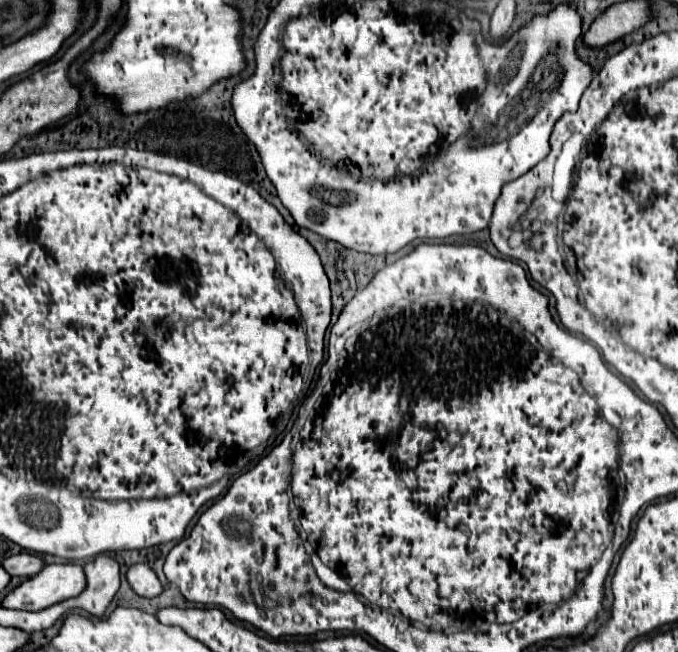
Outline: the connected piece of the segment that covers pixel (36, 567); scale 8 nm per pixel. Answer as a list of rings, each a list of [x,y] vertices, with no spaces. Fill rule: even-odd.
[[[19,553],[13,557],[3,559],[1,567],[11,575],[11,577],[31,577],[43,569],[43,561],[39,561],[35,555],[29,553]]]

